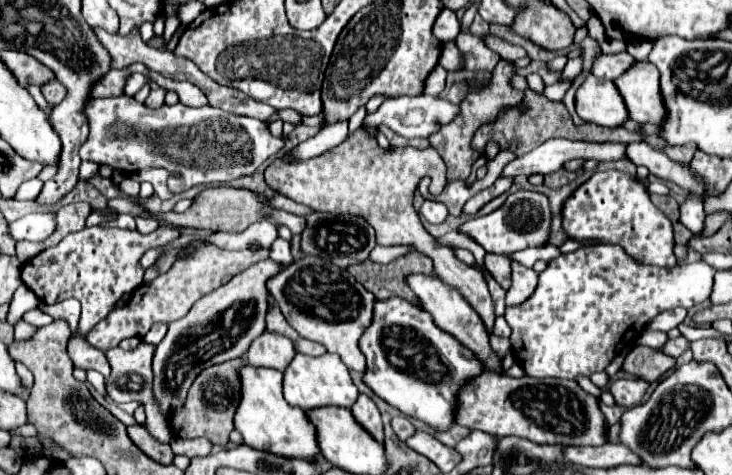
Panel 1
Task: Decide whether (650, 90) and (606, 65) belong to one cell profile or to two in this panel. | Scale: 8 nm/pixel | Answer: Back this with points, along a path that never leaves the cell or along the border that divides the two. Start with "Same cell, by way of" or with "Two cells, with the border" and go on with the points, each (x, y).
Two cells, with the border (615, 82), (620, 76), (623, 76), (626, 72), (629, 72), (630, 68), (635, 67), (637, 61)

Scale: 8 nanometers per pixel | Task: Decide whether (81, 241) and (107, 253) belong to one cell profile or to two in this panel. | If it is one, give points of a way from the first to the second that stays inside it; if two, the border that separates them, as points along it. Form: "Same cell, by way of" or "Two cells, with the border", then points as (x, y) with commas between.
Same cell, by way of (82, 241), (90, 258)

